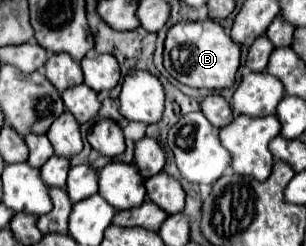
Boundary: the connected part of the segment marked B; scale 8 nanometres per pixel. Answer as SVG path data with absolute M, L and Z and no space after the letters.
M179 22L169 28L165 38L165 52L163 52L163 66L165 70L181 84L191 88L207 88L207 90L221 90L229 88L235 82L235 72L239 68L241 48L237 42L231 42L231 36L213 22Z

